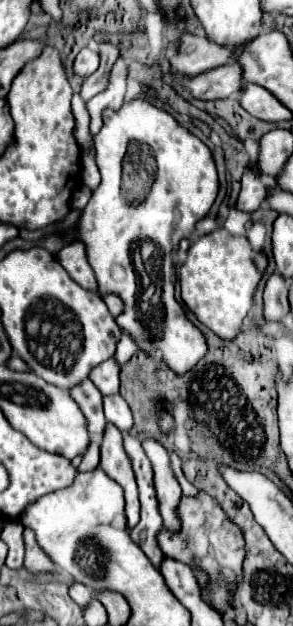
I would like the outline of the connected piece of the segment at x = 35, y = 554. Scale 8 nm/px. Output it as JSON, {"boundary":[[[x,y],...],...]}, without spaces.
{"boundary":[[[24,530],[24,542],[26,542],[26,558],[24,558],[24,566],[30,572],[54,572],[56,566],[54,562],[46,556],[46,552],[42,552],[42,548],[38,548],[38,542],[34,538],[32,530]]]}

